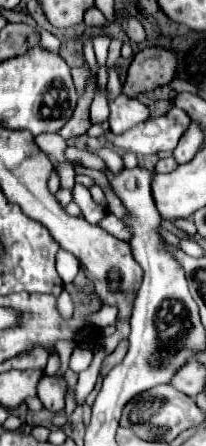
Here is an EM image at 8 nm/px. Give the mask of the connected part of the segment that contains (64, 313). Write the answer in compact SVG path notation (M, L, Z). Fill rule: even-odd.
M65 288L57 299L57 308L63 318L70 318L74 312L72 299Z

